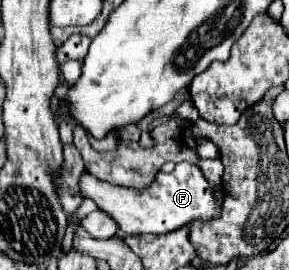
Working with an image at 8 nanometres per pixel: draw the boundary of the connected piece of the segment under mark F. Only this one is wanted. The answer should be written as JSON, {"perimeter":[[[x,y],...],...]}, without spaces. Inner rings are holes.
{"perimeter":[[[183,161],[177,163],[173,173],[157,173],[153,185],[149,189],[127,189],[117,187],[107,181],[99,181],[91,173],[83,173],[79,179],[79,191],[83,199],[93,199],[101,211],[113,217],[119,225],[119,231],[127,235],[141,235],[141,233],[169,233],[171,229],[179,229],[189,221],[209,221],[221,215],[219,203],[213,197],[213,191],[195,163]]]}

